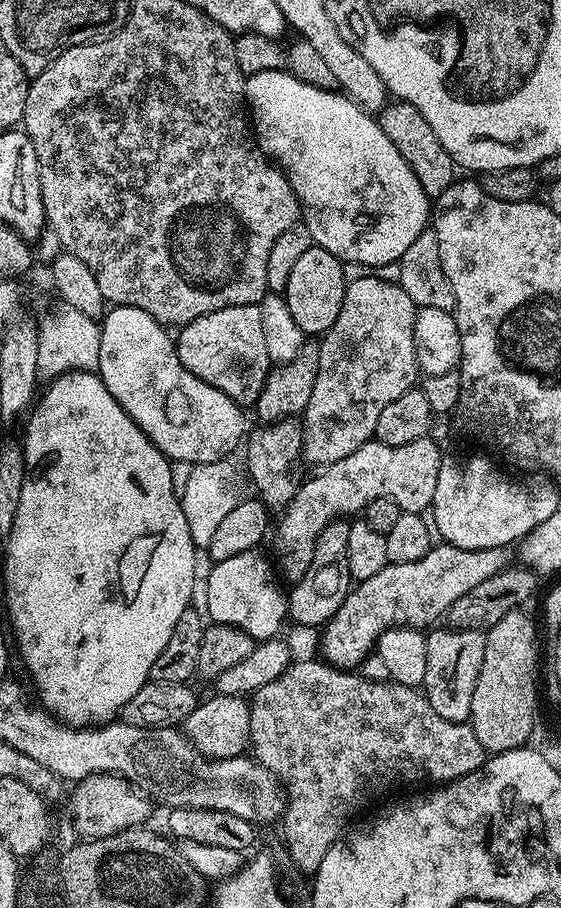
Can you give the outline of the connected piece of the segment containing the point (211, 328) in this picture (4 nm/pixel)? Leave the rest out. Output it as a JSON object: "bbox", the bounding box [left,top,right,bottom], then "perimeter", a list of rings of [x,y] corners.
{"bbox":[175,304,273,406],"perimeter":[[[243,304],[242,306],[226,306],[222,310],[214,310],[210,314],[202,314],[202,318],[194,318],[179,329],[180,337],[175,337],[176,353],[190,370],[202,382],[222,390],[226,398],[241,406],[255,405],[262,394],[264,383],[273,367],[273,362],[266,354],[266,338],[262,331],[262,314],[259,304]]]}

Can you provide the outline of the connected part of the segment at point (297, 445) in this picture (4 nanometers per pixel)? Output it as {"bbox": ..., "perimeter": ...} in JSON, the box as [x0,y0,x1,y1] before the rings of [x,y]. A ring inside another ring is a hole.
{"bbox":[246,418,304,514],"perimeter":[[[289,418],[275,421],[271,426],[260,427],[264,428],[253,427],[246,440],[246,476],[251,487],[252,484],[256,487],[255,495],[267,506],[269,513],[279,514],[287,508],[302,483],[301,477],[296,477],[296,463],[299,465],[302,460],[304,425],[299,419]]]}

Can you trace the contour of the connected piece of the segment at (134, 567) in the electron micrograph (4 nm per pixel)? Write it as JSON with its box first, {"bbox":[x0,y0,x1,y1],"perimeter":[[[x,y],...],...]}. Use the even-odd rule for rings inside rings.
{"bbox":[4,372,198,726],"perimeter":[[[67,372],[64,376],[55,377],[49,384],[52,385],[45,390],[44,397],[42,397],[42,392],[27,417],[27,420],[29,419],[28,444],[26,443],[26,464],[28,469],[22,486],[22,498],[18,502],[18,514],[14,514],[12,529],[6,533],[5,540],[8,541],[4,544],[4,596],[8,599],[8,616],[12,619],[13,630],[16,631],[16,644],[20,647],[20,656],[24,659],[24,664],[28,667],[33,682],[36,683],[36,692],[40,695],[38,697],[39,703],[47,708],[57,720],[62,720],[66,724],[99,726],[115,721],[123,713],[126,702],[130,702],[130,698],[134,698],[134,694],[138,694],[138,690],[142,690],[142,686],[149,683],[148,675],[150,670],[154,666],[154,662],[158,662],[158,654],[162,654],[162,649],[166,647],[166,642],[174,631],[174,625],[177,624],[182,610],[186,610],[193,603],[192,591],[196,588],[196,556],[198,556],[198,550],[194,546],[194,538],[190,538],[190,526],[186,526],[186,514],[182,514],[182,506],[178,495],[178,480],[172,477],[173,465],[164,452],[158,450],[158,446],[154,446],[154,442],[150,442],[148,435],[132,421],[130,414],[126,414],[126,410],[122,410],[122,406],[118,406],[114,394],[110,394],[110,390],[106,390],[106,386],[100,380],[99,375],[96,372]]]}

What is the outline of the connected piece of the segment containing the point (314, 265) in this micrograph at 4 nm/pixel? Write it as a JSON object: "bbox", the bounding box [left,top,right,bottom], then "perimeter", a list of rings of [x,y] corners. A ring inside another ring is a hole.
{"bbox":[284,245,347,335],"perimeter":[[[313,245],[293,267],[289,281],[284,291],[284,297],[290,312],[305,335],[323,335],[334,324],[335,318],[341,312],[345,300],[347,282],[343,274],[343,261],[330,254],[322,247]]]}

